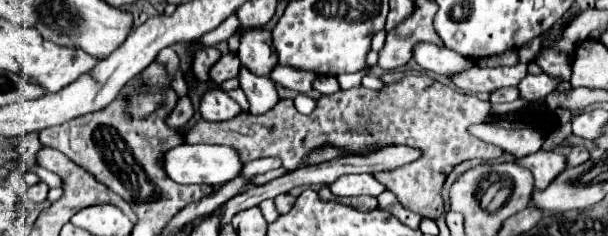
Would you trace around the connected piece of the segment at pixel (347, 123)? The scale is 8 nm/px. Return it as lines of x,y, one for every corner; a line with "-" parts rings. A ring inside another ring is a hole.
404,76
400,82
392,82
382,90
368,90
364,86
350,88
350,90
340,90
330,96
320,96
318,106
312,114
304,116
296,110
294,102
290,98
280,98
280,102
274,106
274,110
268,110
268,114
258,114
254,116
252,112
240,112
236,118
230,118
228,122
204,122
198,120
186,134
184,142
188,144
226,144
230,148
236,148
240,154
240,162
250,162
256,158
266,158
266,156
278,156
284,162
286,170
296,170
302,166
302,158
318,146
324,144
334,144
334,146
346,146
354,154
362,150
366,154
366,146
378,144
378,146
392,146
392,144
406,144
412,148
420,148
424,156
412,164
406,164
396,170
386,170
380,174
374,174
378,182
382,182
390,192
396,194
400,204
412,212
418,212
420,216
428,218
438,218
444,212
442,196
440,196
440,186
444,176
462,160
468,158
482,158
482,160
496,160
502,154
502,148
486,144
466,132
468,124
478,124
482,122
488,114
488,102
480,100
472,94
462,94
458,90
452,90
450,86
432,80
430,76

